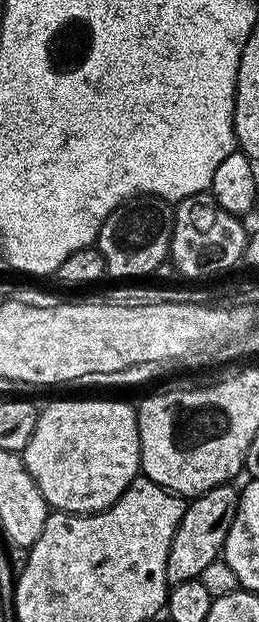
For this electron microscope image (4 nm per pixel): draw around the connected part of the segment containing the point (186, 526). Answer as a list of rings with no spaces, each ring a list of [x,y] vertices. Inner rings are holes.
[[[232,483],[219,485],[187,502],[168,556],[169,586],[200,579],[206,567],[216,563],[223,554],[226,535],[240,506],[240,489],[234,486]]]

